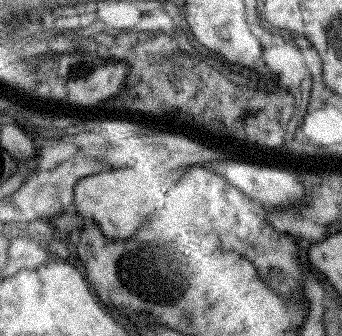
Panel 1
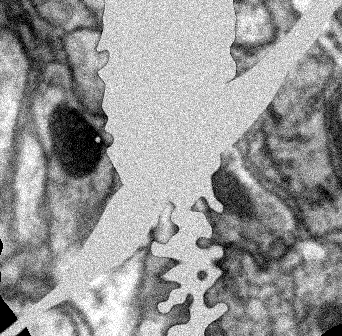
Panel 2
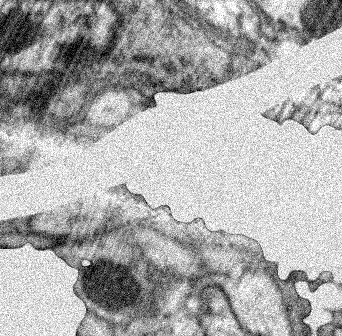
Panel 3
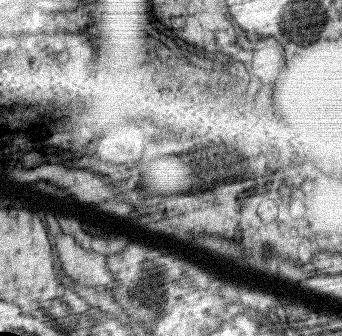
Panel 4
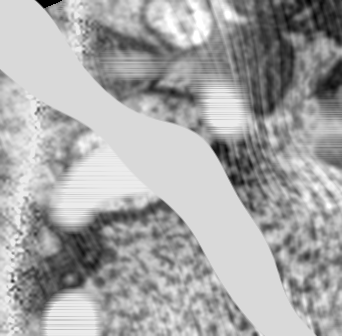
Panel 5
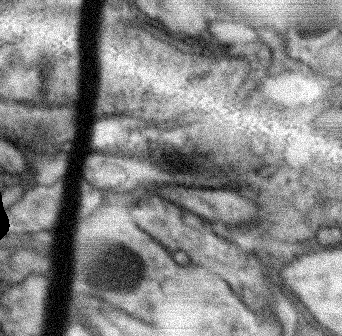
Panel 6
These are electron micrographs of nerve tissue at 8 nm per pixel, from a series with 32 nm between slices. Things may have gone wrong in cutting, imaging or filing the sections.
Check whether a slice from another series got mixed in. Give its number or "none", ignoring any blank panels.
5

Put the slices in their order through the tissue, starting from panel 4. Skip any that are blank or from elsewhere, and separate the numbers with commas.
4, 3, 2, 6, 1

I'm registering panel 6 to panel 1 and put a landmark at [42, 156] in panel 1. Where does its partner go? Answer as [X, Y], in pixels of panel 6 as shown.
[38, 171]

